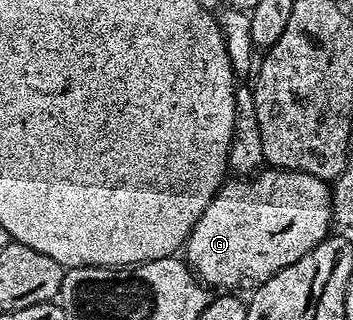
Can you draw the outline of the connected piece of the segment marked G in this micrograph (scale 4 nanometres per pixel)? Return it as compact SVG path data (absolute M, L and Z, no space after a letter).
M268 167L250 178L231 178L219 187L219 192L205 206L185 245L185 259L191 271L204 284L215 290L254 290L285 266L293 266L297 258L309 254L333 228L331 193L328 181L313 178L304 172L284 172Z

